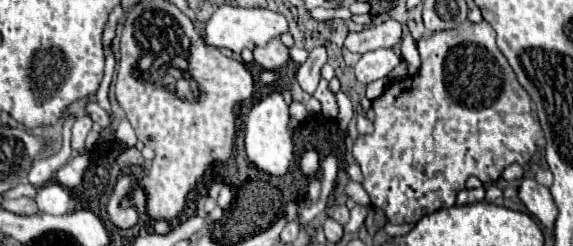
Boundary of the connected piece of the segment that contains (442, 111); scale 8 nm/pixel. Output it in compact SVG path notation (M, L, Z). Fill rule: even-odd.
M466 21L466 23L462 23L456 29L438 31L434 35L426 35L424 39L420 39L416 43L416 47L418 47L420 57L422 57L420 71L416 73L416 77L406 77L406 79L402 79L398 83L392 83L384 91L384 95L380 95L378 99L372 101L372 107L376 111L376 117L374 117L374 133L372 135L364 135L364 137L358 137L356 143L354 143L354 159L356 159L356 163L360 163L360 169L364 173L362 187L370 195L372 205L378 207L378 209L382 209L392 223L418 221L420 217L424 217L428 213L434 213L434 211L444 209L444 207L452 207L454 201L456 201L458 191L464 189L466 179L472 177L472 175L478 177L482 183L494 183L494 181L498 181L498 177L504 171L504 167L508 167L512 163L526 165L532 159L532 155L536 153L536 141L540 137L544 137L544 131L540 127L540 121L536 119L536 113L532 109L532 99L524 91L524 87L518 83L512 67L508 65L506 57L502 55L502 51L496 45L496 33L494 33L494 29L486 21L482 21L482 23L470 23L470 21Z

